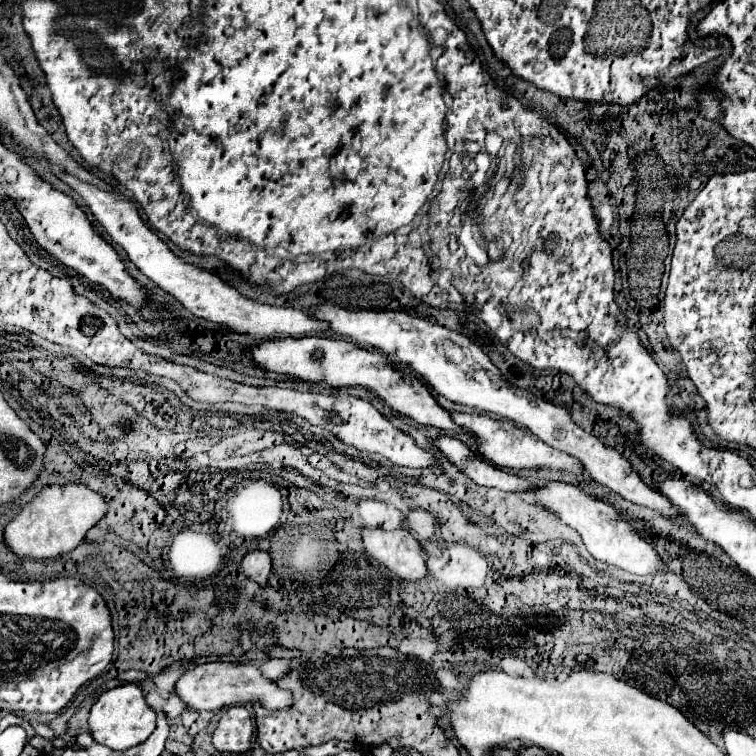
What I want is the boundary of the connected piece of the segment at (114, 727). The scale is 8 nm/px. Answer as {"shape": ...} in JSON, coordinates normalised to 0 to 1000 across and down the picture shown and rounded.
{"shape":[[[168,903],[131,919],[120,935],[118,964],[128,983],[136,983],[152,993],[165,993],[189,983],[205,967],[205,940],[192,930],[189,914],[181,906]]]}

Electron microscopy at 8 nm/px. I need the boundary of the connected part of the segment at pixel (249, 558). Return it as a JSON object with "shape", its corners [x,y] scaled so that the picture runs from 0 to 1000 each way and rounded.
{"shape":[[[335,729],[335,731],[327,731],[324,739],[321,739],[321,758],[340,769],[345,776],[353,774],[353,766],[356,766],[356,758],[358,758],[358,737],[356,731],[351,729]]]}

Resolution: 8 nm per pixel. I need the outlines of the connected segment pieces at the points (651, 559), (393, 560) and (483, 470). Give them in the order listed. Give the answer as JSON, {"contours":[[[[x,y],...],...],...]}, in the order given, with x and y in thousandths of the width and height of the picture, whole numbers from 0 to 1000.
{"contours":[[[[721,636],[721,639],[708,639],[708,644],[700,647],[697,652],[702,652],[708,657],[708,665],[716,668],[729,681],[734,681],[742,692],[758,697],[771,710],[776,729],[790,742],[806,742],[806,747],[819,750],[832,758],[843,758],[843,761],[858,761],[872,753],[880,753],[866,726],[858,718],[853,718],[829,689],[821,689],[808,668],[771,652],[761,642],[739,639],[739,636]]],[[[480,700],[480,718],[499,742],[507,747],[522,747],[525,761],[541,769],[565,761],[565,742],[560,739],[560,721],[541,702],[507,702],[507,700]]],[[[594,575],[573,578],[570,586],[581,599],[586,599],[610,626],[615,626],[631,642],[657,644],[663,649],[697,649],[700,644],[705,644],[702,636],[663,623],[660,618],[655,618],[647,610],[636,607],[618,589],[612,589],[610,583],[604,583]]]]}

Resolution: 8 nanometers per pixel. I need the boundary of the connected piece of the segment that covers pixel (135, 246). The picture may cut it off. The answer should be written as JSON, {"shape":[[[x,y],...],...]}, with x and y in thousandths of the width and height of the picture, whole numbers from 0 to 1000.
{"shape":[[[70,221],[70,229],[86,239],[91,247],[97,247],[110,263],[112,269],[120,274],[120,282],[126,284],[126,290],[139,300],[139,306],[144,308],[144,313],[160,324],[165,329],[165,335],[171,337],[171,343],[179,348],[179,353],[194,364],[200,372],[205,372],[216,385],[226,388],[231,396],[237,396],[253,414],[258,414],[261,419],[276,422],[282,427],[290,427],[306,438],[313,440],[329,440],[337,448],[358,448],[358,446],[401,446],[406,440],[425,440],[430,438],[433,427],[425,427],[419,422],[406,419],[398,409],[388,409],[388,406],[366,406],[366,403],[353,403],[353,401],[340,401],[335,396],[321,393],[313,382],[308,382],[306,377],[300,377],[298,372],[292,372],[287,364],[269,358],[258,351],[250,351],[245,345],[239,345],[184,287],[179,271],[163,258],[163,255],[142,255],[134,253],[126,245],[102,239],[94,231],[86,231],[81,226],[81,221]]]}

